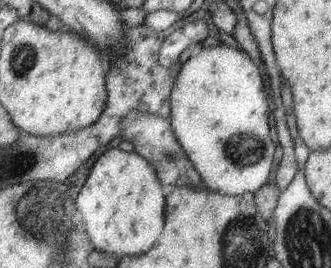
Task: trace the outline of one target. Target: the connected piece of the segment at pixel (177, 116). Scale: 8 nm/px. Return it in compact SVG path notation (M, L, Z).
M219 43L212 47L201 47L189 60L182 64L180 71L176 74L170 95L171 106L169 117L173 132L177 140L181 143L181 146L185 149L191 162L195 165L204 186L209 190L226 195L242 195L243 193L255 194L255 192L269 180L269 174L271 174L271 170L273 170L273 162L276 160L275 150L279 148L279 145L274 134L274 121L272 113L269 111L269 102L267 102L262 72L255 62L251 60L249 54L239 47L231 47L225 43Z

